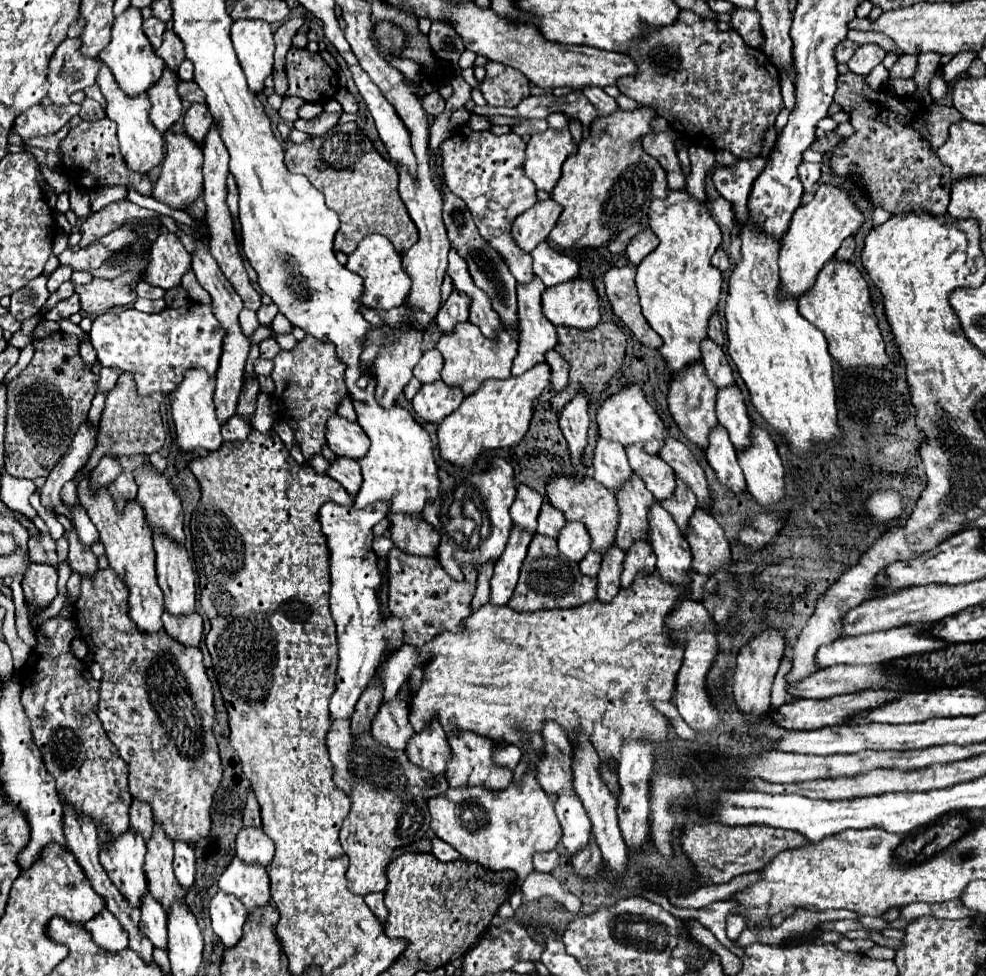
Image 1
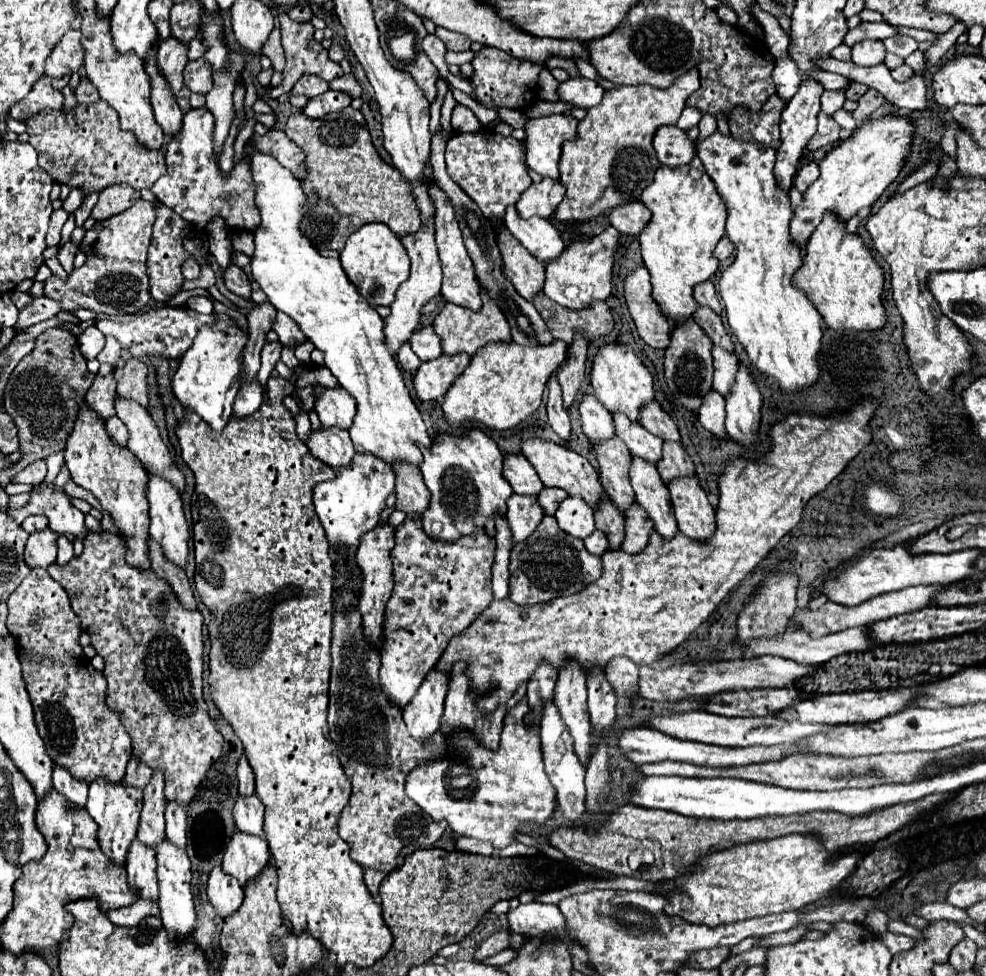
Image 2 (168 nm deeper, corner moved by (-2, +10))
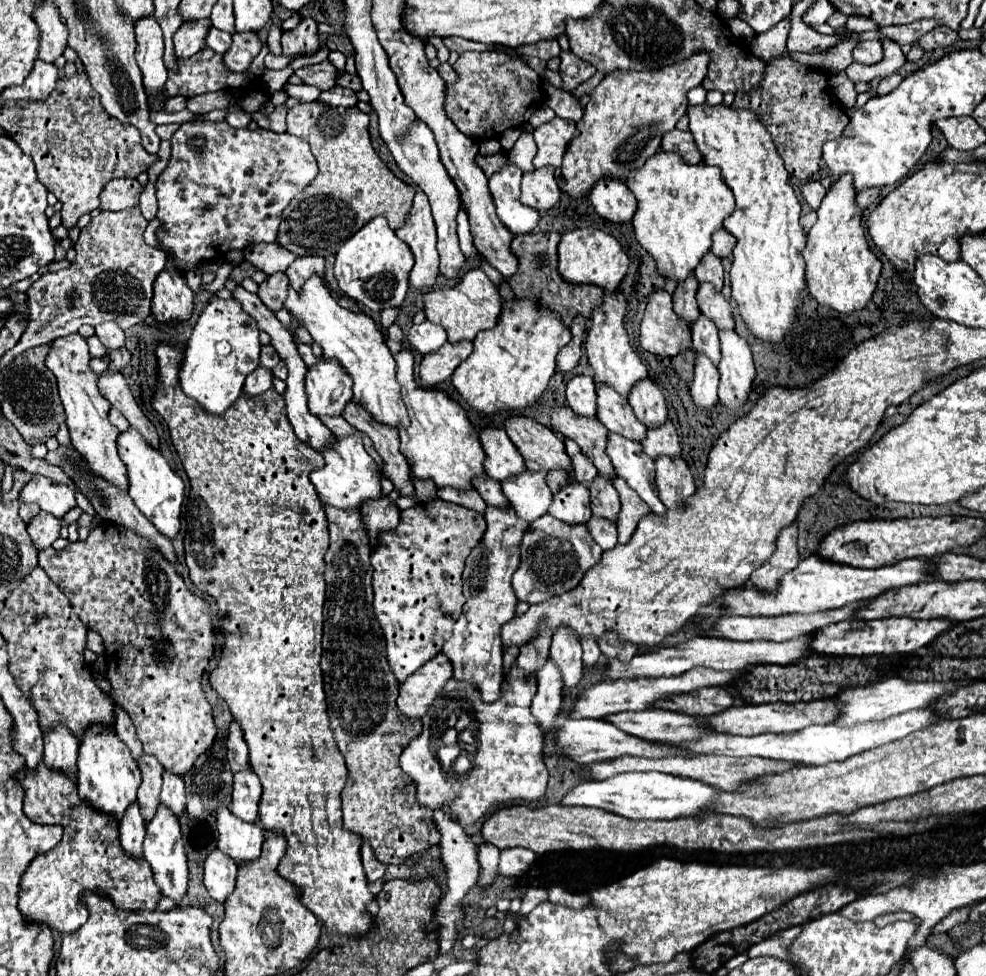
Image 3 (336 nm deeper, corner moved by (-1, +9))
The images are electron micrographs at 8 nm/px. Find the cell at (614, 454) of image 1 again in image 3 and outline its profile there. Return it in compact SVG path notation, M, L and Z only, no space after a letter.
M577 374L567 382L565 388L567 394L567 404L581 416L595 416L597 410L597 396L595 396L595 382L585 376L585 374Z

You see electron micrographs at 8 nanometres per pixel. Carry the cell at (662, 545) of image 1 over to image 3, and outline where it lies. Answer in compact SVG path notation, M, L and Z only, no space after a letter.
M609 432L605 452L611 458L613 470L627 480L627 484L641 496L641 500L645 500L659 516L665 514L667 508L661 504L655 490L655 464L649 460L649 456L645 456L643 446Z

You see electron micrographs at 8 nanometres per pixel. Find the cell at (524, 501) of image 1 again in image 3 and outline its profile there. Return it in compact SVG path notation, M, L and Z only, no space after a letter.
M503 428L479 430L481 448L485 448L485 474L495 480L505 480L525 470L525 460L513 446Z

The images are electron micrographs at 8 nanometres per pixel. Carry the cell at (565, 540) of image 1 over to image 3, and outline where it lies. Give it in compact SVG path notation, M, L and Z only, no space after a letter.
M567 484L561 492L553 494L549 514L563 520L565 524L585 524L591 518L589 488L583 484Z

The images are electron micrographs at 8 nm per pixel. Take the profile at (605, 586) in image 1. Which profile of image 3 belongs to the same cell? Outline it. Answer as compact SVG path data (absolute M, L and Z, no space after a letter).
M597 476L591 486L591 510L595 516L617 520L619 514L619 494L613 488L613 480L605 476Z

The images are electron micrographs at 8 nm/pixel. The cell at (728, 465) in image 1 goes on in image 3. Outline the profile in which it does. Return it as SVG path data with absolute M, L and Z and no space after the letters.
M697 352L695 376L693 376L693 382L689 384L689 390L691 390L695 404L705 406L705 408L715 406L719 402L717 386L719 386L717 366L703 352Z

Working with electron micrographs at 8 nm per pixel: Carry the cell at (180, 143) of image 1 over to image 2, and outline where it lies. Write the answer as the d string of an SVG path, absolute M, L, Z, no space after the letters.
M156 49L146 59L146 73L152 79L152 107L158 125L164 133L176 137L178 131L182 131L182 111L176 103L176 97L172 95L172 89L166 85L164 77L158 73L156 67Z

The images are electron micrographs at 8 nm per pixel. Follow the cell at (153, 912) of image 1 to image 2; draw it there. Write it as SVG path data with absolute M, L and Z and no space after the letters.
M136 839L128 853L126 871L128 871L128 885L138 891L138 899L158 901L158 877L152 847L146 847Z

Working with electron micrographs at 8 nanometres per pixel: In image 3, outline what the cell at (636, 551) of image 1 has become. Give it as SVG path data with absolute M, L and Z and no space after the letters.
M617 478L613 484L615 484L615 488L619 492L619 498L621 498L621 512L619 512L619 518L617 518L619 542L627 544L631 534L633 534L633 530L637 528L641 516L651 512L651 508L637 496L637 492L633 488L629 488L625 484L625 480Z

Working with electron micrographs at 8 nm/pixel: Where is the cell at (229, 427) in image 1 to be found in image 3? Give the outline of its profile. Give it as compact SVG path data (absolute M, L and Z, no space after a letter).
M259 366L255 372L251 372L251 374L247 376L243 390L245 390L249 396L259 396L259 394L267 392L271 386L273 386L273 374L271 374L271 370Z

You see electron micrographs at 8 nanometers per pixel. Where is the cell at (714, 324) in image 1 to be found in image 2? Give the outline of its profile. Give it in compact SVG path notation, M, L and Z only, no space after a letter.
M706 281L706 283L700 283L694 287L694 299L698 301L698 305L706 305L710 307L714 313L722 313L722 305L716 297L716 289L714 289L714 283L712 281Z

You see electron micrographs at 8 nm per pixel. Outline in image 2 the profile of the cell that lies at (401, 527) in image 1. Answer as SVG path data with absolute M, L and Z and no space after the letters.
M402 463L394 467L396 473L396 509L406 515L422 515L430 505L430 491L426 491L426 485L422 483L422 473L416 465L410 467L410 463Z

